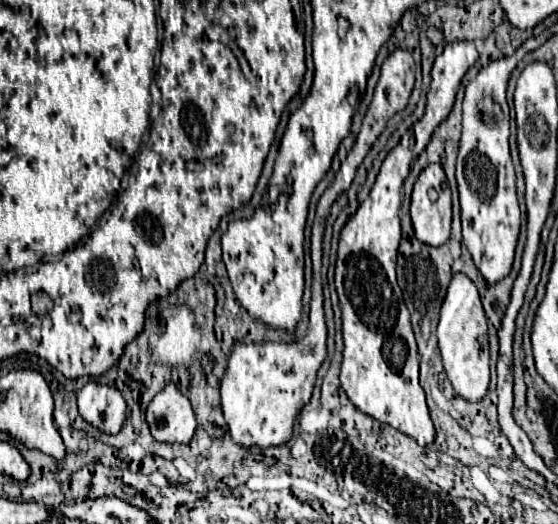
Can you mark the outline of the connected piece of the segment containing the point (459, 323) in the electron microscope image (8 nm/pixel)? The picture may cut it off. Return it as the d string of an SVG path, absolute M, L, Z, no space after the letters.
M455 273L451 279L441 305L437 337L443 367L453 389L467 401L481 401L489 387L489 353L481 347L481 337L487 337L487 319L475 283L463 273Z

